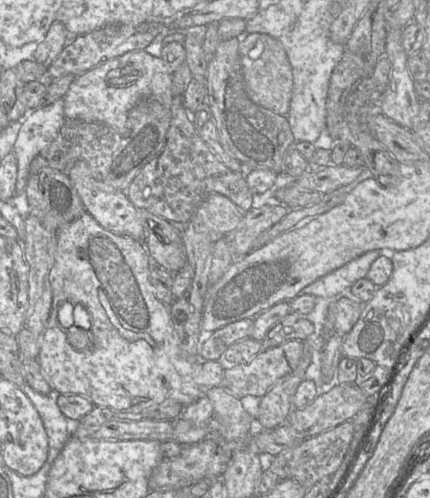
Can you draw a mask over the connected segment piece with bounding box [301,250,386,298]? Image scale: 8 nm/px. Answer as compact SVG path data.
M381 250L367 251L307 285L302 289L301 294L311 294L316 298L338 298L349 292L357 280L365 278L373 261L385 252Z

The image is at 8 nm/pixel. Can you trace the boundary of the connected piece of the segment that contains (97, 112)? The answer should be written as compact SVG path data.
M134 50L77 76L63 97L64 114L66 120L103 123L128 137L128 113L144 98L153 98L166 108L171 108L172 76L160 57L154 57L145 50Z

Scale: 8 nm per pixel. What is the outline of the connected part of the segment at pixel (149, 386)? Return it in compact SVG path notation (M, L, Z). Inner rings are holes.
M84 211L80 217L71 223L60 228L56 244L55 264L50 272L52 309L46 328L42 335L42 342L38 355L38 361L41 369L46 376L51 389L56 392L56 394L81 395L87 398L94 404L94 406L97 407L107 407L114 411L138 412L150 406L161 404L166 400L177 401L186 407L199 397L205 395L208 389L215 386L220 386L223 379L224 368L218 361L204 360L200 357L190 357L180 350L170 317L169 305L166 305L158 300L155 295L154 287L150 280L149 260L150 255L148 254L143 242L135 240L130 236L117 235L106 230L87 211ZM64 302L69 302L74 307L79 304L86 309L91 322L91 329L86 330L87 337L77 325L72 325L70 328L64 328L61 325L58 319L58 311L61 306L63 306Z

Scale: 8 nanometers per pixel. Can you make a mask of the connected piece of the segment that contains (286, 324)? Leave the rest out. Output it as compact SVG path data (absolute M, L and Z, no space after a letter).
M289 313L279 320L261 341L262 350L270 349L290 340L304 341L314 332L314 325L306 315Z

